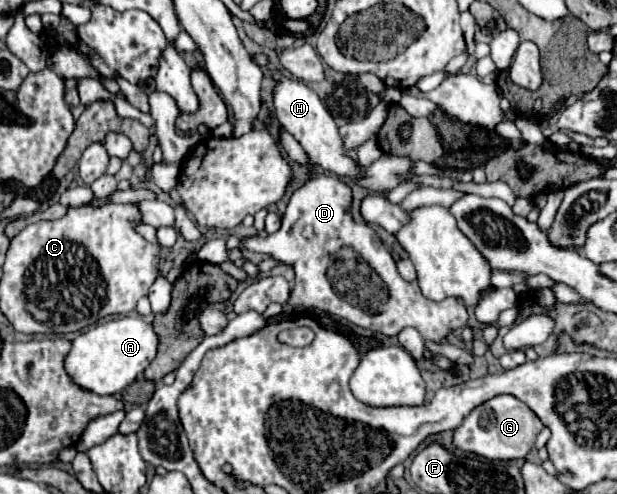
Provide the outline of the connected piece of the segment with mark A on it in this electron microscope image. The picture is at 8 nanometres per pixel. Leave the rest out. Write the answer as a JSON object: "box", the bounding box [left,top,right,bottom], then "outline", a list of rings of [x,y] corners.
{"box":[65,316,157,394],"outline":[[[123,316],[111,322],[99,324],[87,332],[83,332],[77,340],[73,340],[73,348],[67,356],[65,368],[75,384],[87,388],[95,394],[117,394],[129,384],[137,380],[139,374],[151,364],[157,354],[157,334],[151,324],[141,320],[139,316]]]}

